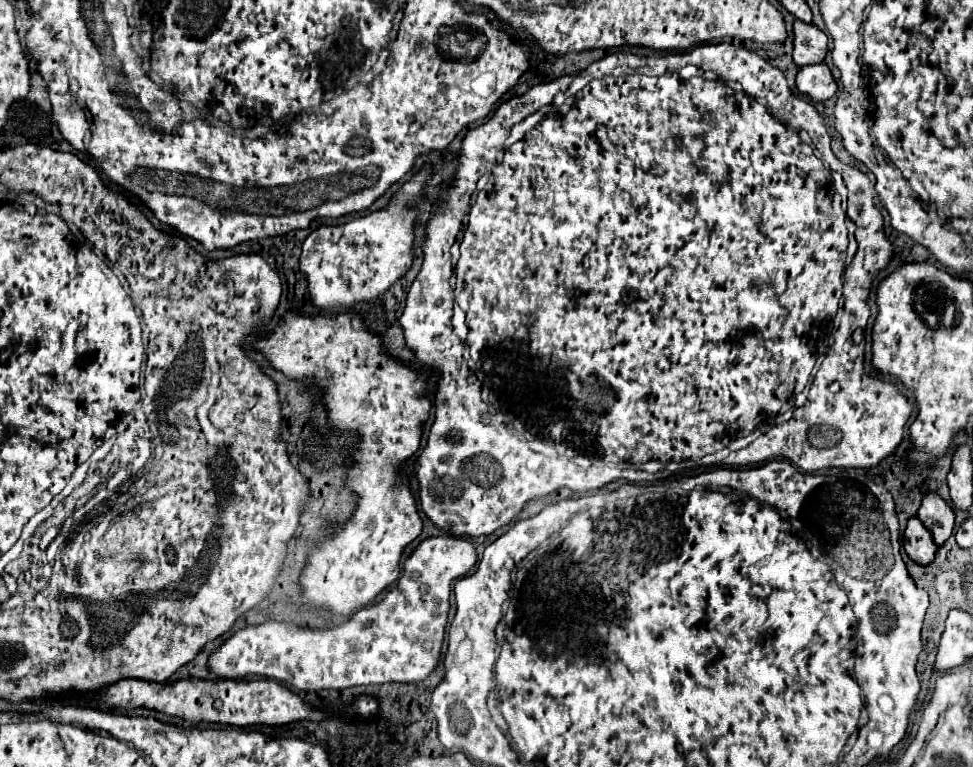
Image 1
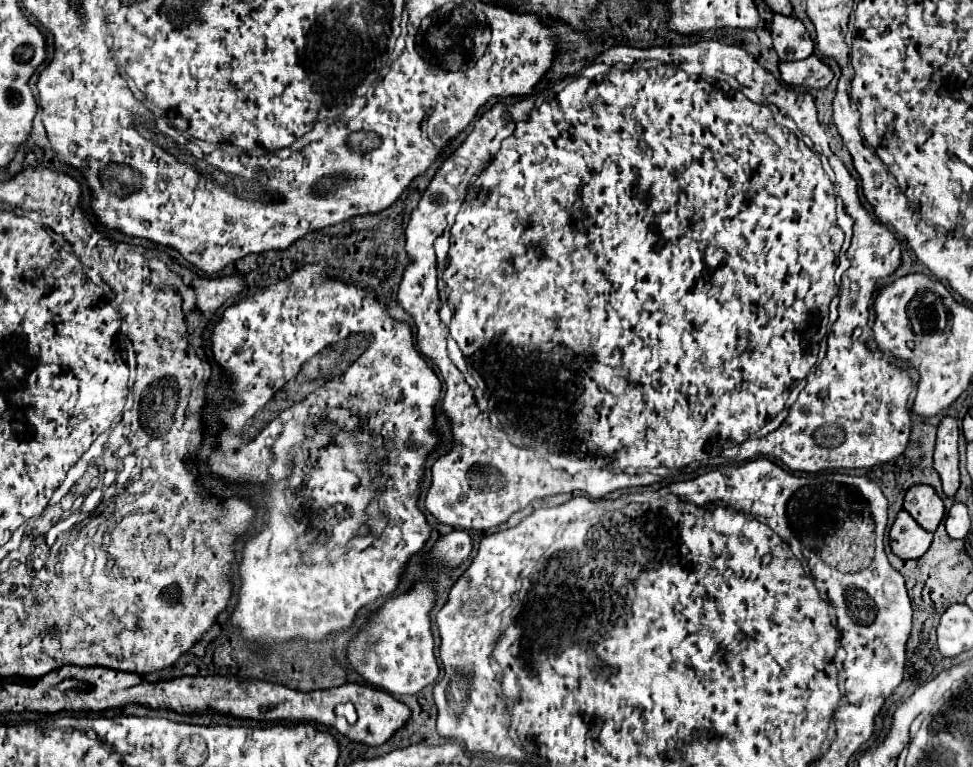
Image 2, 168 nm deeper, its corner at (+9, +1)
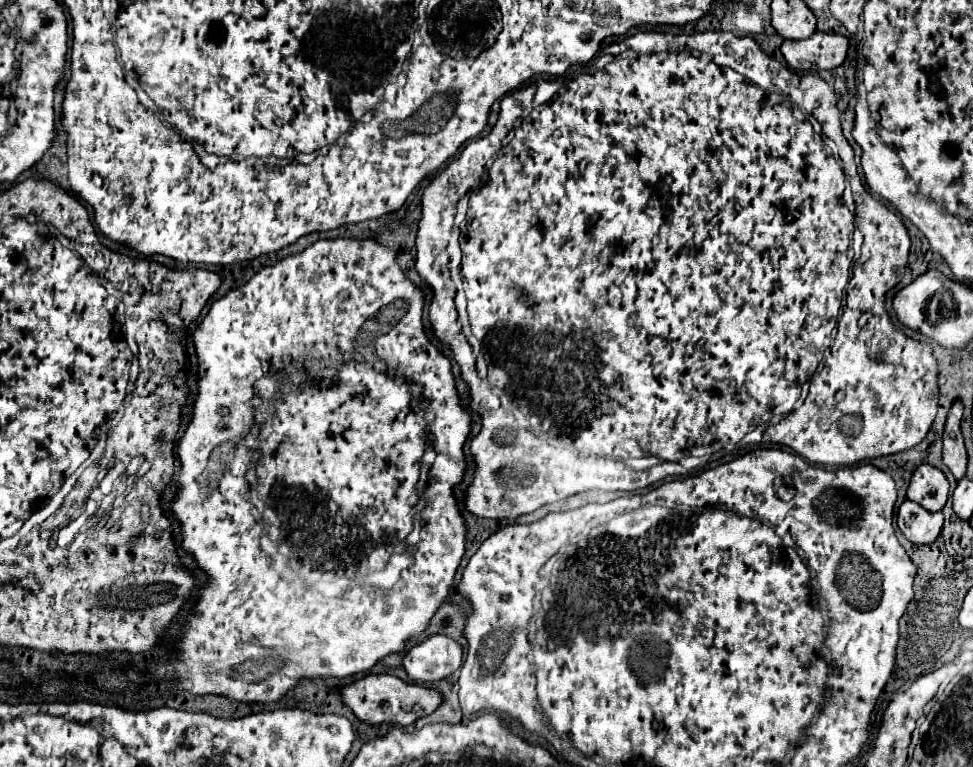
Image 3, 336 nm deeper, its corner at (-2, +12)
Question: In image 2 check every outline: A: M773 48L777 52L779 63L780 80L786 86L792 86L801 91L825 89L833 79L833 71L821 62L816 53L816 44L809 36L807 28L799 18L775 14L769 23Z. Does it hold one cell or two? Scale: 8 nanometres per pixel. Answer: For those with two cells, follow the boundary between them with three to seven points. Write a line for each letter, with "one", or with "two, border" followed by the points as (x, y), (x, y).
A: two, border (815, 52), (799, 60), (780, 61)

